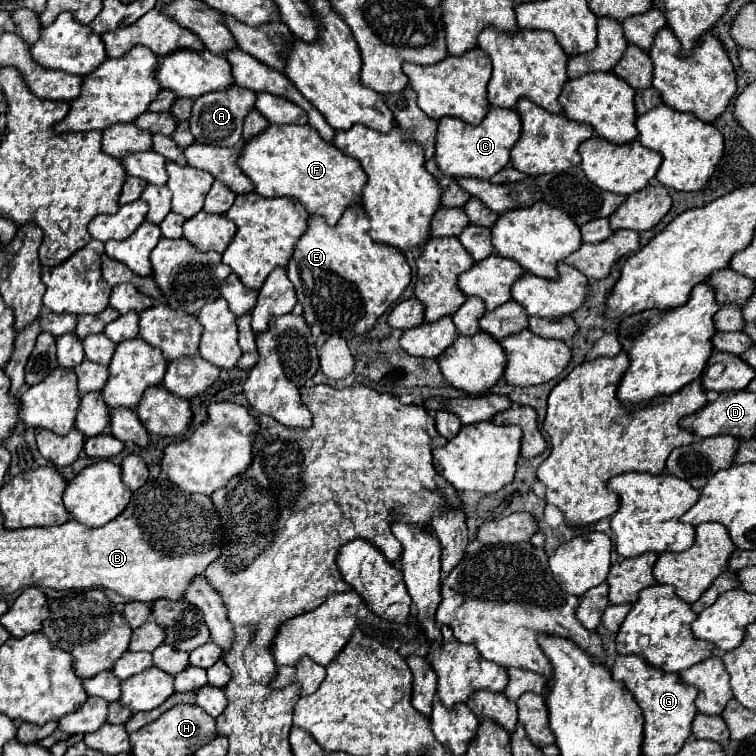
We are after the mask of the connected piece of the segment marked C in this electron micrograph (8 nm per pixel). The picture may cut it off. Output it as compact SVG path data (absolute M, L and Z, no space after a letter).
M490 106L486 118L478 124L466 124L458 118L440 118L436 132L436 164L450 178L478 178L488 180L502 170L510 160L510 148L518 140L522 122L516 110Z

